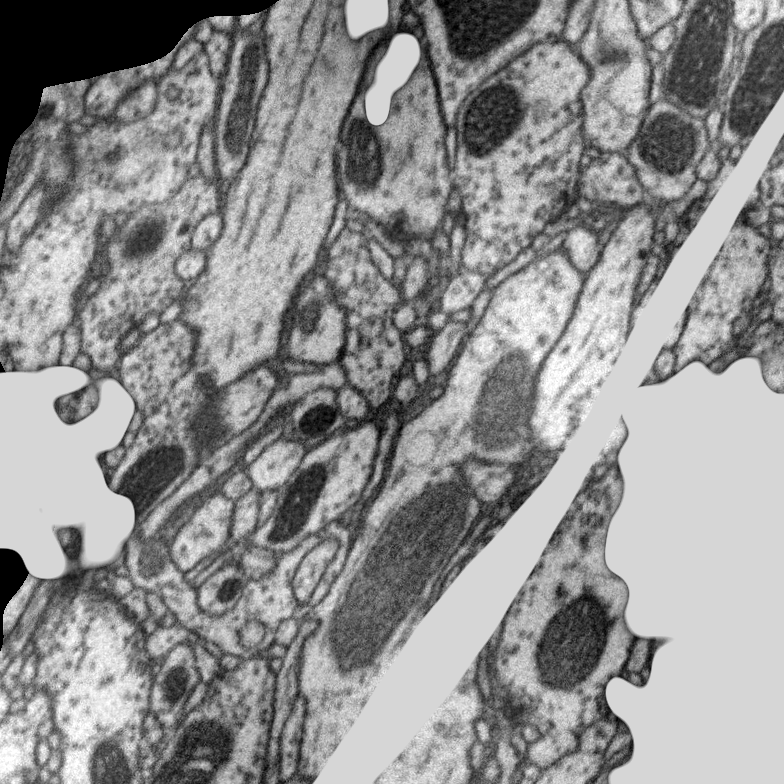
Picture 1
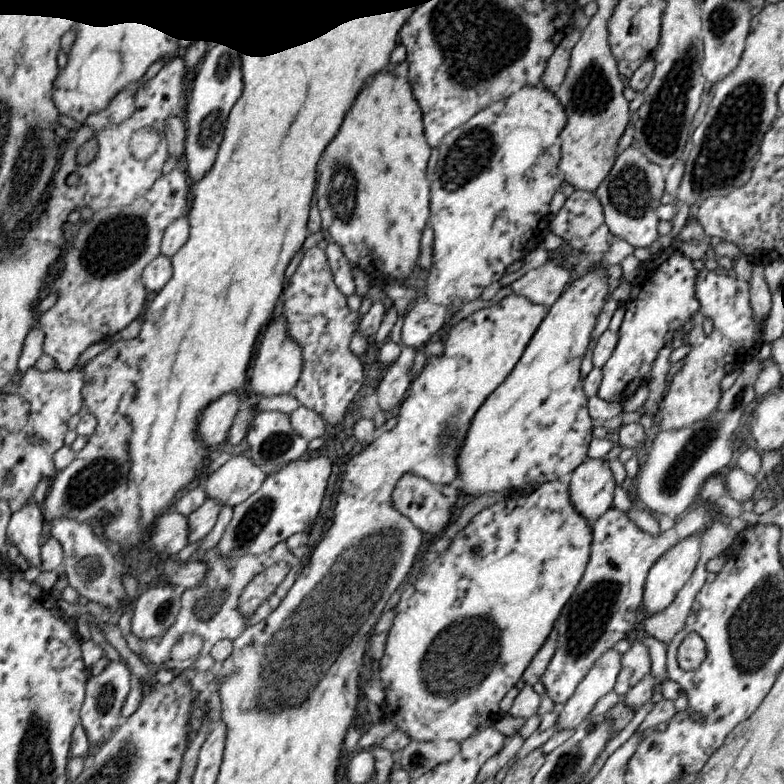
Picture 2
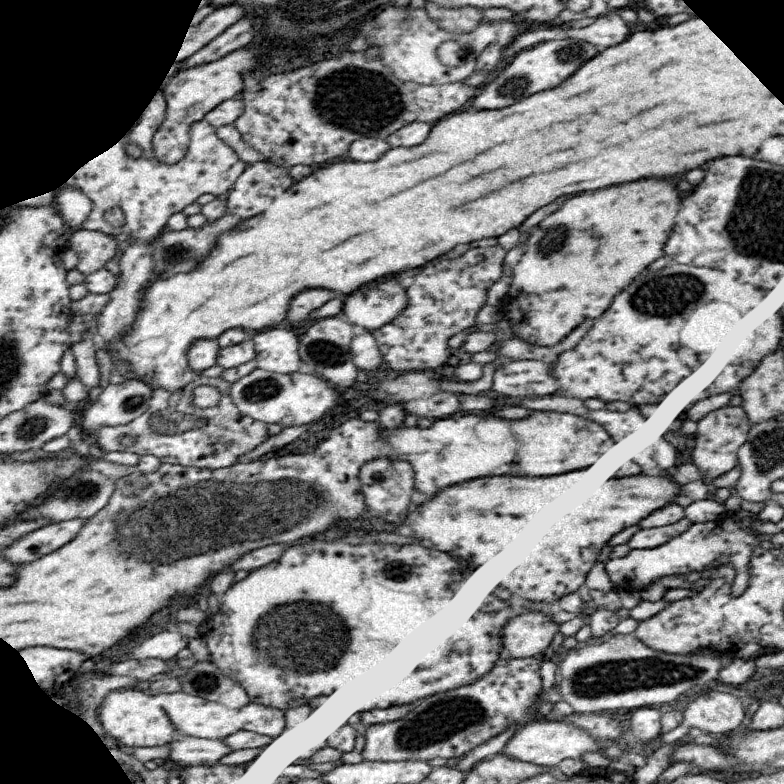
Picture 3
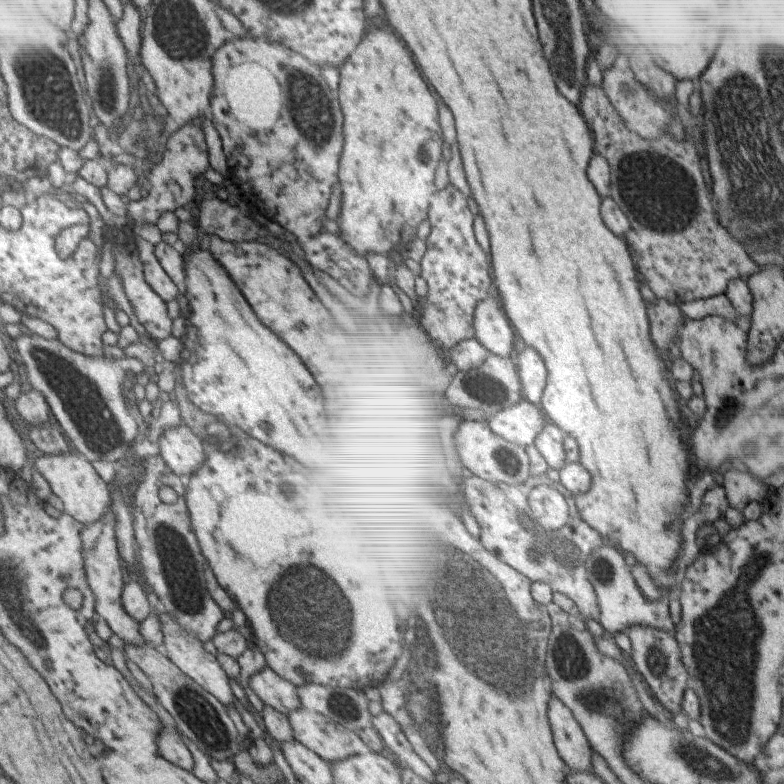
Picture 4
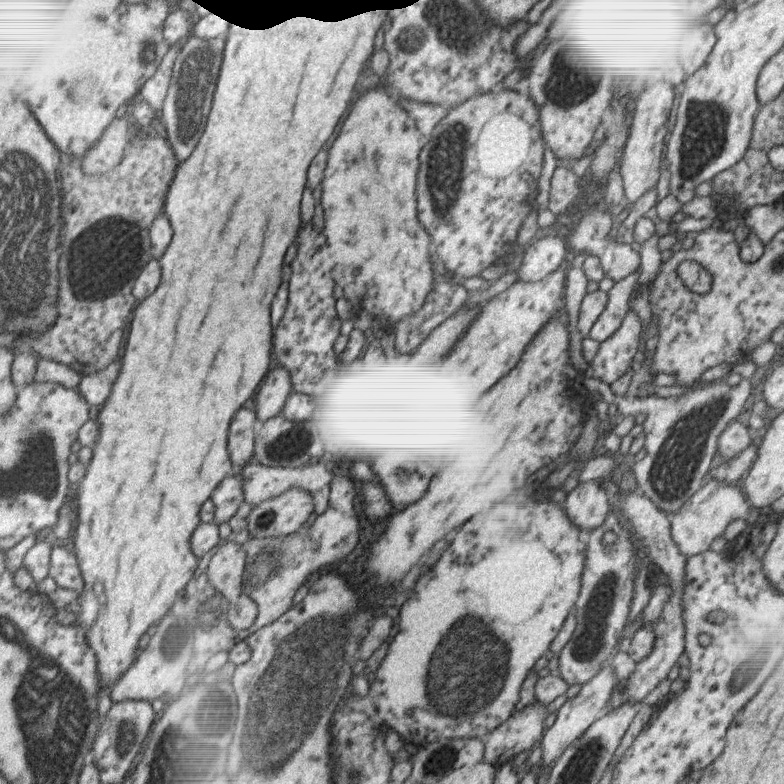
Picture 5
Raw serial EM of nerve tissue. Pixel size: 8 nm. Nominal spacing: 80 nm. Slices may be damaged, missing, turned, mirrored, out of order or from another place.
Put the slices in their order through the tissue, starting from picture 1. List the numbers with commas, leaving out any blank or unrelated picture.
1, 2, 3, 4, 5

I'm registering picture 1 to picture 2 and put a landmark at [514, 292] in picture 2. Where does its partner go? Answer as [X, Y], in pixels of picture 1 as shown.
[551, 255]

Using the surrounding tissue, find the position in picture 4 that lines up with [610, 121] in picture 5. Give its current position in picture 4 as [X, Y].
[146, 78]

